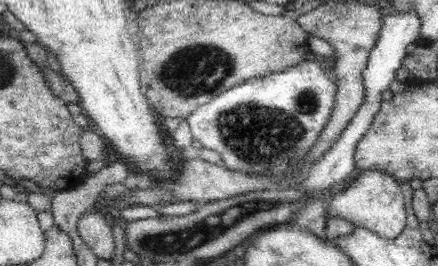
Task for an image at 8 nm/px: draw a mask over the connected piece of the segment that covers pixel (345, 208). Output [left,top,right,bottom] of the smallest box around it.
[328,169,407,239]

